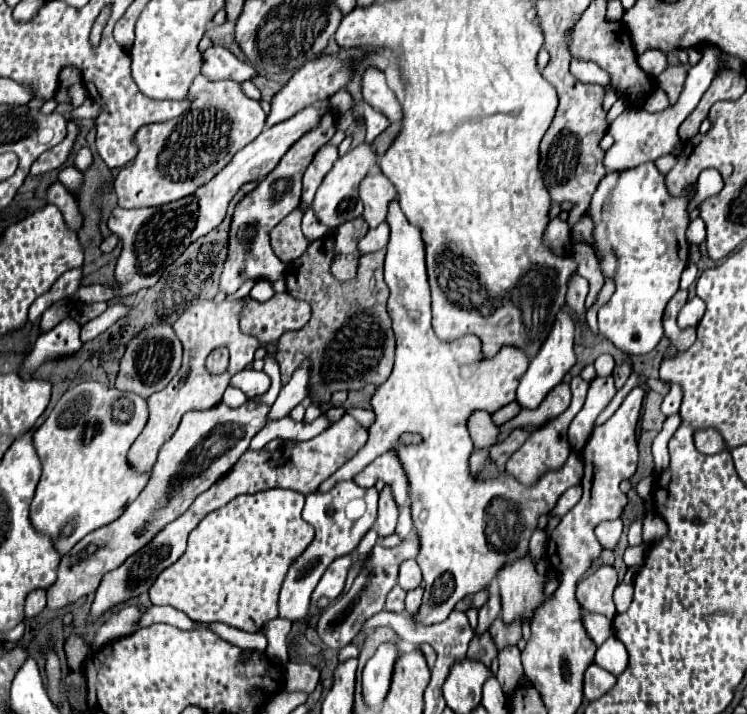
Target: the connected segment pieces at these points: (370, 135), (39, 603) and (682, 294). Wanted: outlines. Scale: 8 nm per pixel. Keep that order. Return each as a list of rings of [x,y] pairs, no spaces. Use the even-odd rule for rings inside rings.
[[[366,103],[363,104],[363,116],[367,127],[365,143],[372,143],[389,126],[390,121]]]
[[[37,589],[37,591],[31,591],[25,599],[25,619],[31,619],[35,617],[37,613],[41,613],[45,609],[45,591]]]
[[[677,291],[675,297],[667,303],[665,315],[663,315],[665,335],[669,337],[671,345],[673,345],[677,351],[687,351],[687,349],[695,343],[695,329],[693,329],[693,327],[681,329],[681,327],[677,325],[677,313],[679,313],[681,307],[685,305],[685,301],[687,301],[687,291]]]

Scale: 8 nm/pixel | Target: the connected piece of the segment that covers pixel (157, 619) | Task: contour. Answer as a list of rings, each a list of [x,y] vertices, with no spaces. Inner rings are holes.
[[[149,607],[143,617],[139,619],[139,627],[147,627],[151,623],[169,623],[177,629],[195,629],[197,623],[189,619],[185,613],[173,609],[173,607]]]

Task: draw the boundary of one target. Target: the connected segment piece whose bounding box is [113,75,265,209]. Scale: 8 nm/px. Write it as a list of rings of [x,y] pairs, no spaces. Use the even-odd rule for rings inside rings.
[[[197,75],[187,99],[191,101],[189,109],[171,119],[171,121],[163,121],[163,123],[151,123],[151,125],[143,125],[135,137],[133,143],[137,145],[137,155],[133,161],[129,161],[119,175],[115,177],[113,189],[119,197],[119,207],[121,209],[139,209],[139,207],[157,207],[157,205],[165,205],[177,199],[183,199],[187,195],[191,195],[197,187],[201,187],[203,183],[207,183],[219,169],[223,169],[231,157],[243,149],[247,143],[251,143],[265,125],[265,113],[261,111],[261,105],[253,99],[249,99],[243,91],[241,85],[235,81],[211,81],[207,85],[203,75]]]

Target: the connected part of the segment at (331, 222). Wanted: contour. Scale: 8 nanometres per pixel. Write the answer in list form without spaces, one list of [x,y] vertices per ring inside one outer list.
[[[357,145],[355,149],[351,149],[347,155],[339,157],[335,161],[335,165],[331,167],[331,171],[325,175],[323,183],[319,185],[317,193],[315,193],[315,199],[311,203],[311,209],[315,211],[315,217],[321,225],[329,227],[329,229],[337,229],[339,225],[351,221],[351,219],[357,219],[361,217],[363,213],[363,203],[357,195],[357,187],[361,183],[361,179],[367,175],[369,167],[375,163],[375,149],[371,145]]]

